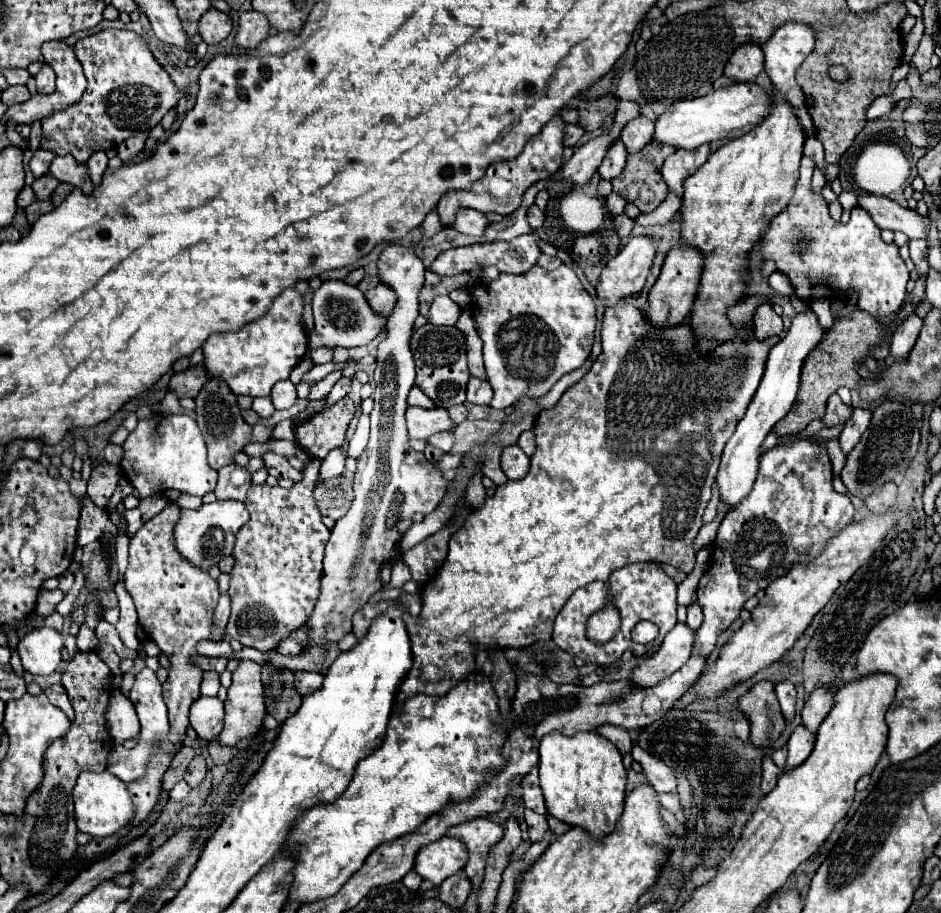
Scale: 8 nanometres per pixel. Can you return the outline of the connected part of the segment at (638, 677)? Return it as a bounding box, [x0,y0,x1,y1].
[629,624,695,688]

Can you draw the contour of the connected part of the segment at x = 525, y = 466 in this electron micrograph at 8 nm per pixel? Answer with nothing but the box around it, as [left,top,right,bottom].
[501,446,529,480]

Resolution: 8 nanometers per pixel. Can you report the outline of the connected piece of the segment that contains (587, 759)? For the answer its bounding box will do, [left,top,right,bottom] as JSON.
[539,732,625,838]

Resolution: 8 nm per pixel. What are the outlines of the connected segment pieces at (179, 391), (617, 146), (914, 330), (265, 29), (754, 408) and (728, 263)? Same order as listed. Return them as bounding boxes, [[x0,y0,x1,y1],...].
[[169,366,207,398],[599,142,627,180],[891,314,923,358],[235,10,269,50],[717,308,823,508],[681,90,805,354]]

